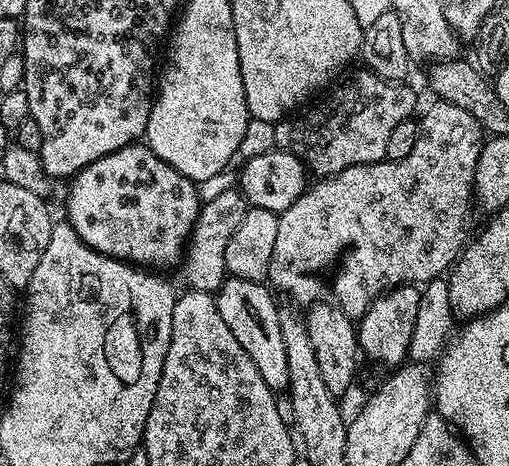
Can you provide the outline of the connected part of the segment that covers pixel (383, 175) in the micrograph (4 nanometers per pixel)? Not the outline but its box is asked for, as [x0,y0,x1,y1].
[267,99,485,318]

